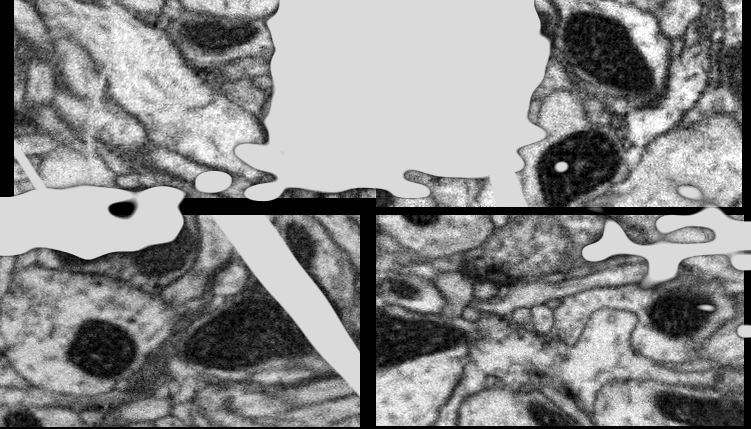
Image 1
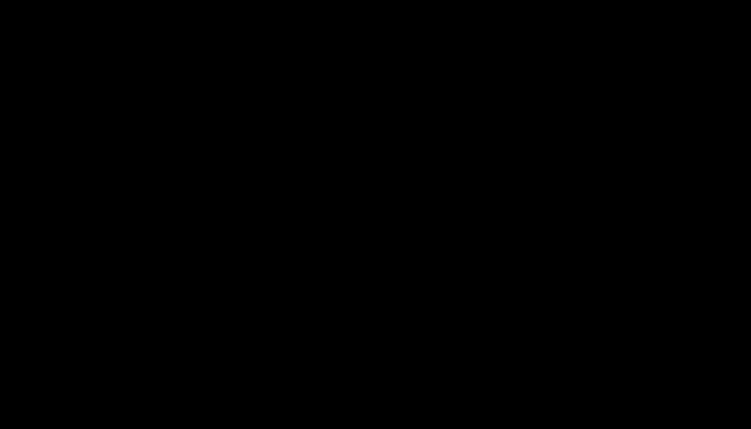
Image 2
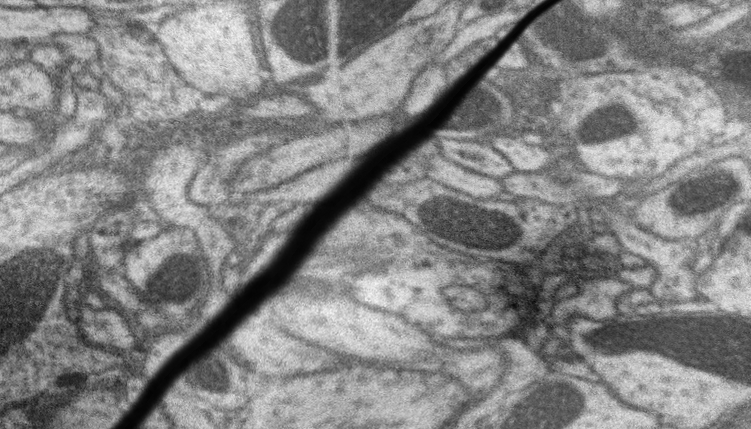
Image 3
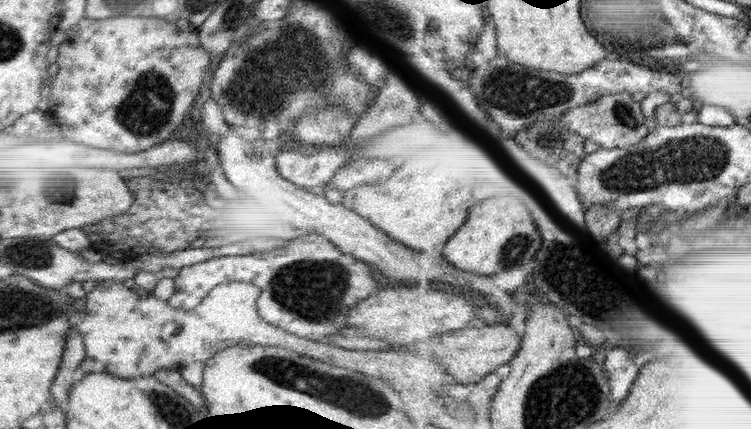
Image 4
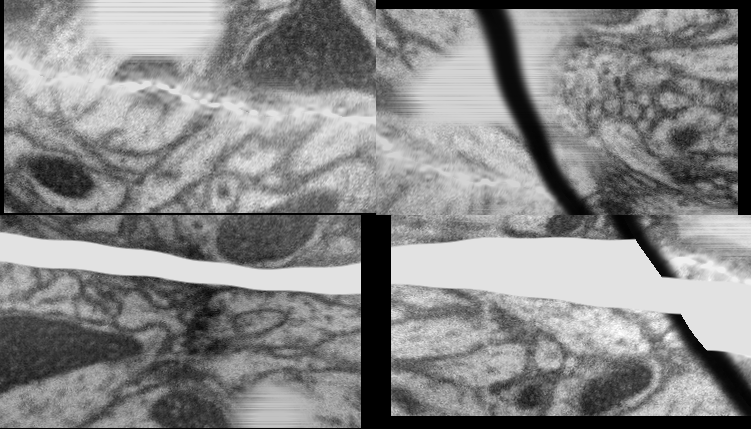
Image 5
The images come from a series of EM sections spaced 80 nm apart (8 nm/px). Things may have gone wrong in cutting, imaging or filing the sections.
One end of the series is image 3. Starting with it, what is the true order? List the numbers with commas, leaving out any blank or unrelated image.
3, 5, 1, 4

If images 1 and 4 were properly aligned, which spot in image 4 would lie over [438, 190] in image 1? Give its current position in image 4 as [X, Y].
[438, 409]

